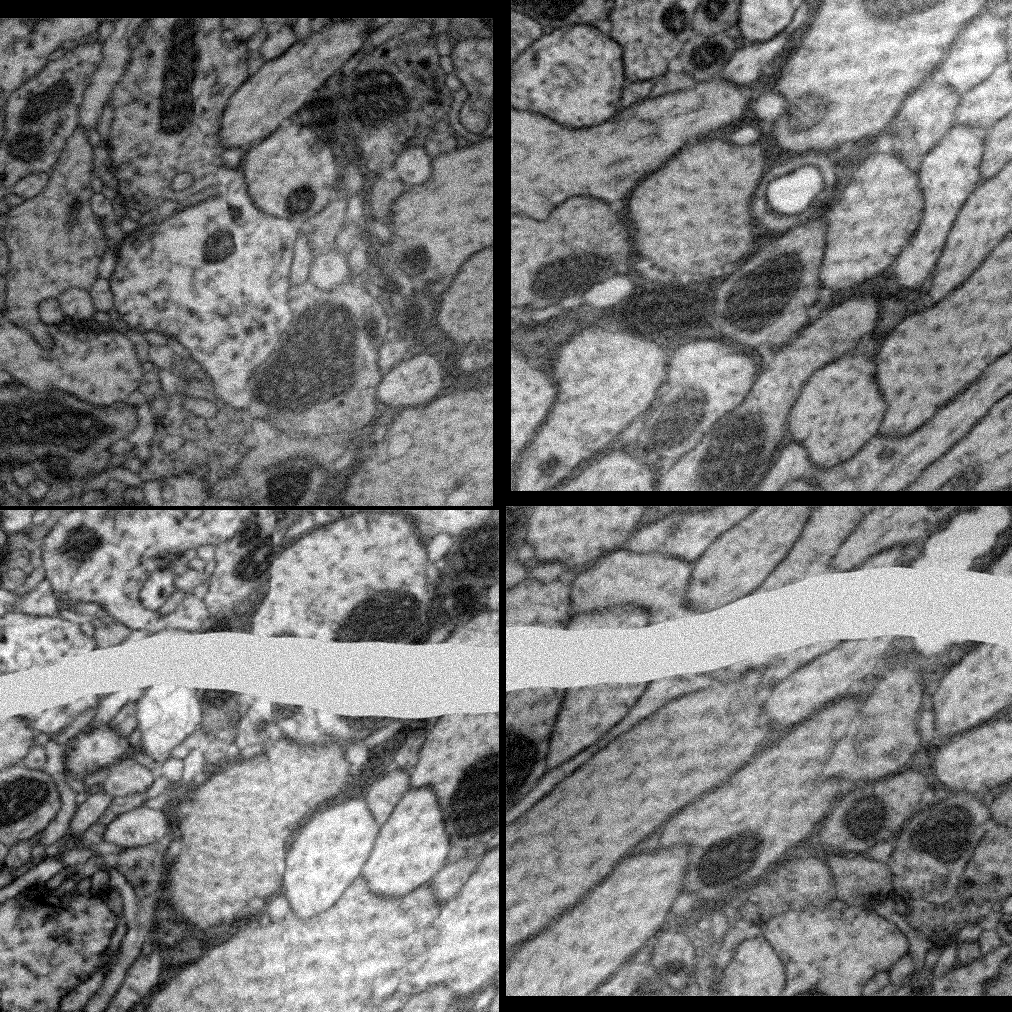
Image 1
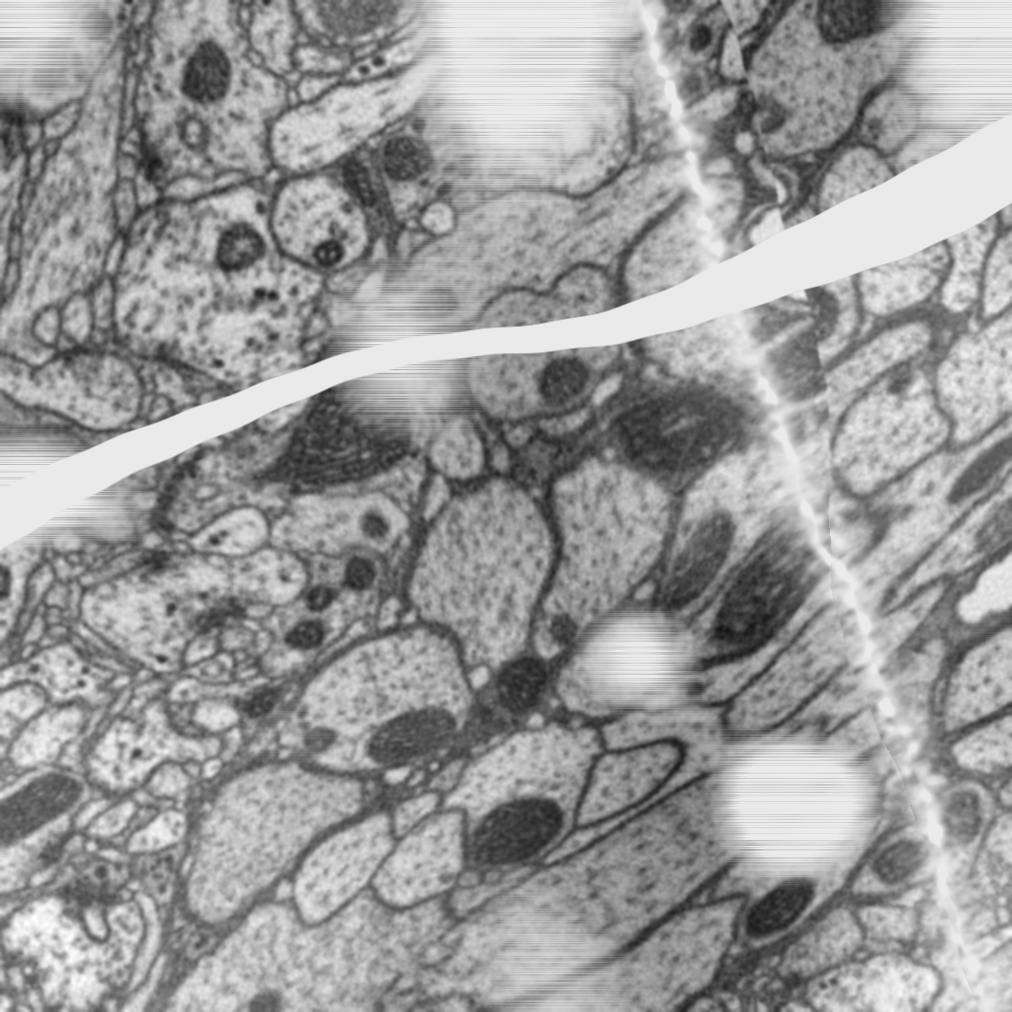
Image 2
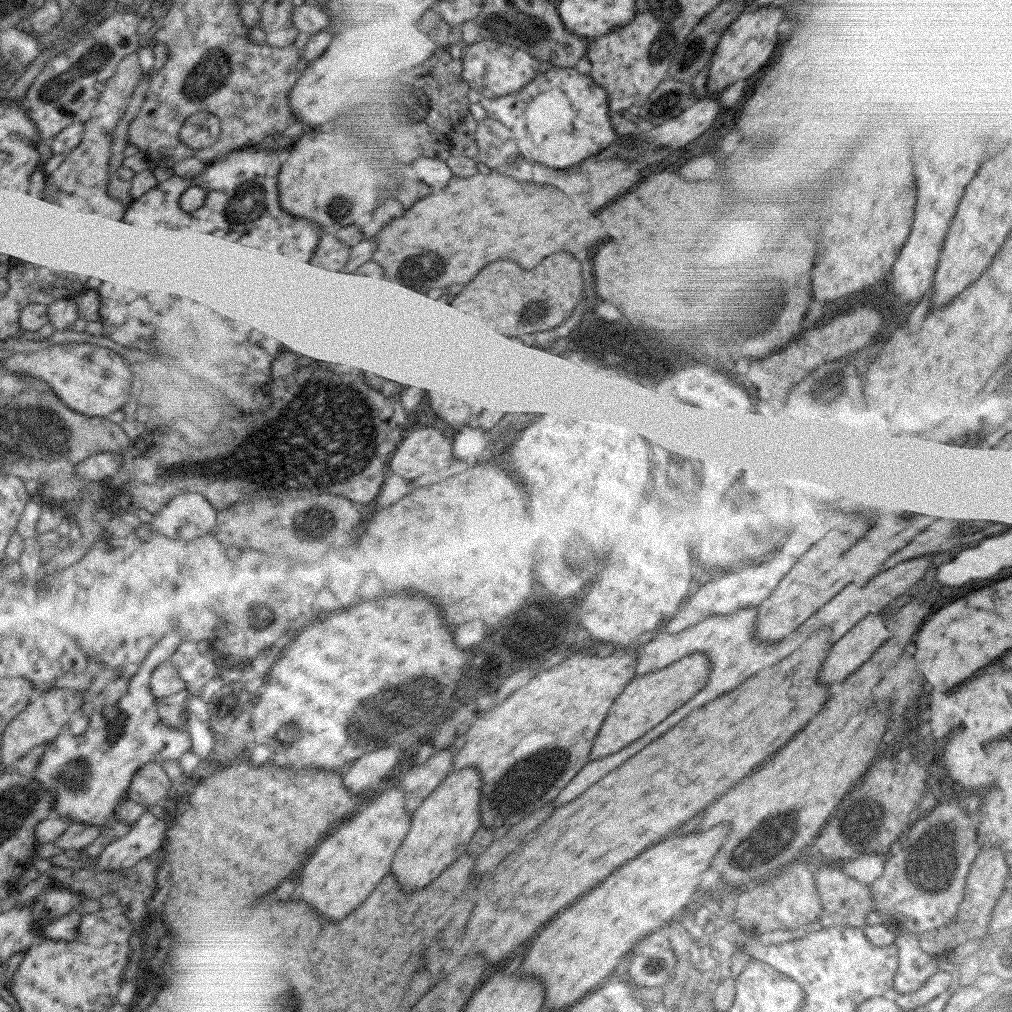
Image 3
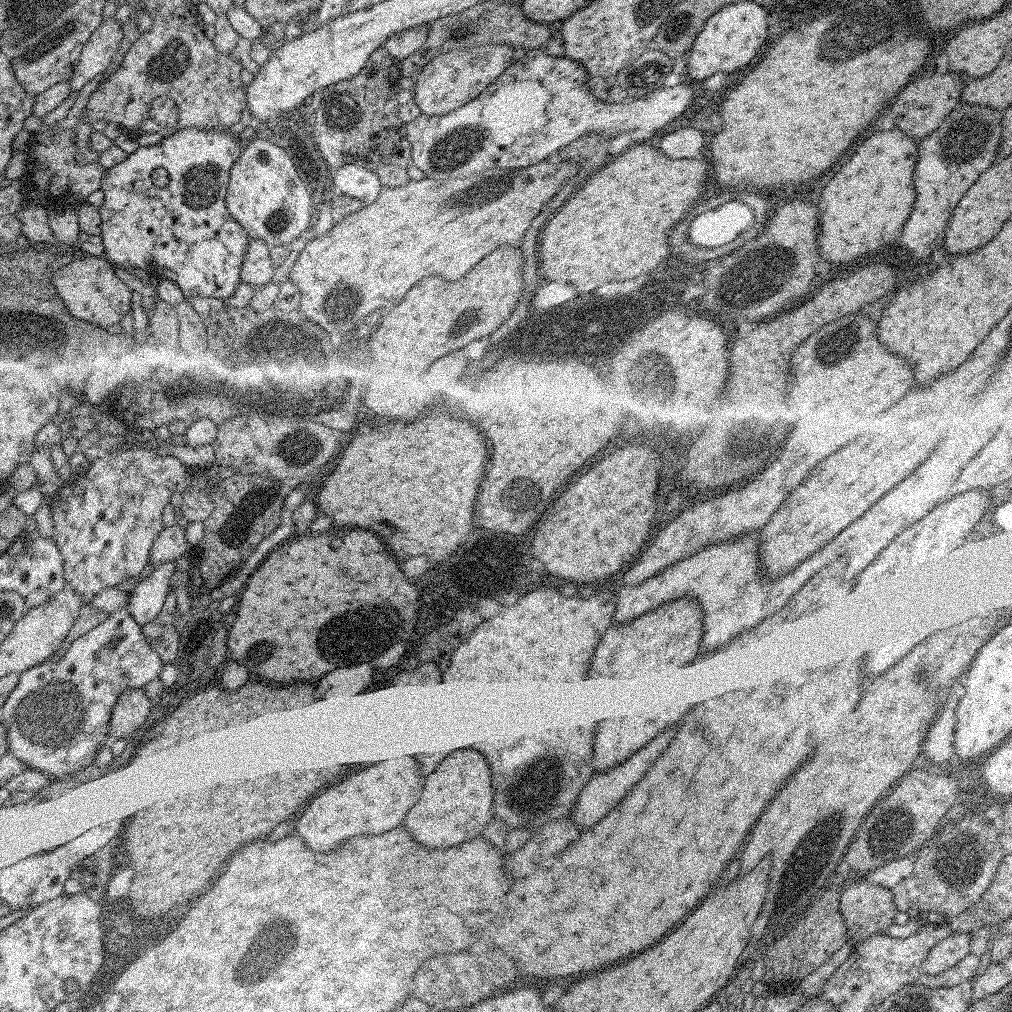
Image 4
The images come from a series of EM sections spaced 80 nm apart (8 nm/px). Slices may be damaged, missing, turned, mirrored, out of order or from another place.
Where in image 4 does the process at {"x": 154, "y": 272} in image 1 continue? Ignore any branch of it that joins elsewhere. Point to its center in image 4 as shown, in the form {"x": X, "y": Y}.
{"x": 188, "y": 236}

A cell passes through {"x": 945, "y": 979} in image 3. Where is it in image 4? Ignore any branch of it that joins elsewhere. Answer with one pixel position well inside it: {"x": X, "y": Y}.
{"x": 964, "y": 970}

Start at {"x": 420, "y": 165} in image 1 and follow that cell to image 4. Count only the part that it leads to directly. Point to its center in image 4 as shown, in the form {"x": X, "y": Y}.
{"x": 352, "y": 180}

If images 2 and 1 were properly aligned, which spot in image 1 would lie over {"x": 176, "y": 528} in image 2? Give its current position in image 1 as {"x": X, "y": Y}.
{"x": 139, "y": 478}

